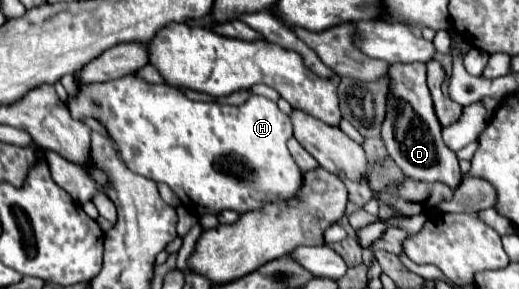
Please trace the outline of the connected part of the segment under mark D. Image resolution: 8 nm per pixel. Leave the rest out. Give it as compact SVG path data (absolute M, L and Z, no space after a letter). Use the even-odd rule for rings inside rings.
M393 64L389 68L391 90L387 100L387 118L381 128L383 142L387 146L389 156L397 162L405 176L423 182L445 182L451 188L461 184L459 160L453 150L445 146L441 136L441 124L437 122L437 114L433 110L433 100L425 82L425 64Z

